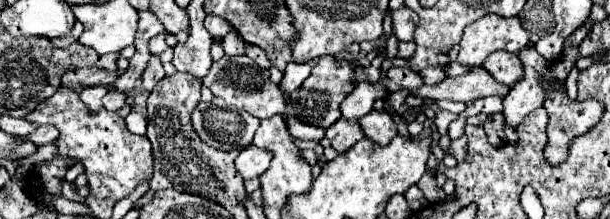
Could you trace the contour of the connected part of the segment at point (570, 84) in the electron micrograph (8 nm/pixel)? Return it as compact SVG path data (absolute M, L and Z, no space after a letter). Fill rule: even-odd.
M574 66L566 79L567 95L572 100L575 100L577 98L577 79L579 72L579 69L576 66Z

